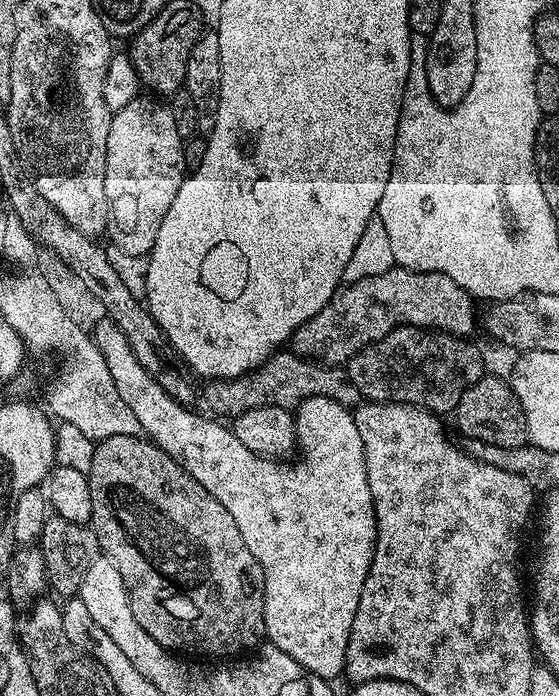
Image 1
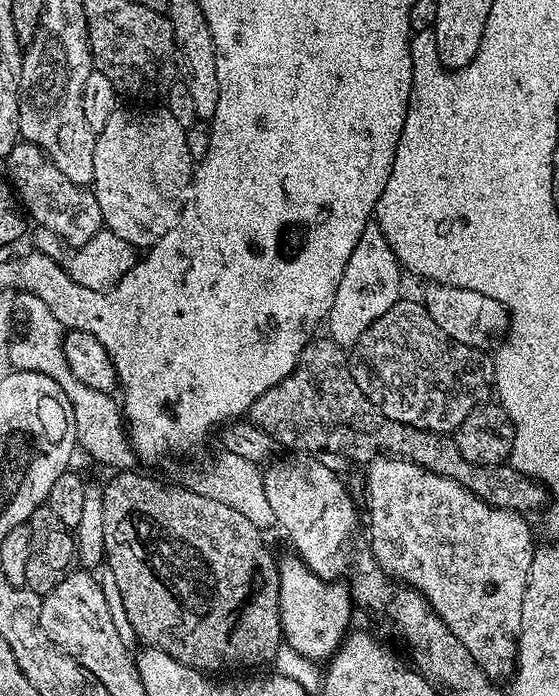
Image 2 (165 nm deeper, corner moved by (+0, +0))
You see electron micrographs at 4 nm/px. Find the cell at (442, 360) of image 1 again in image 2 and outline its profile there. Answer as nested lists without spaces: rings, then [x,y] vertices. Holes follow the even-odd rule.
[[[401,298],[397,304],[390,306],[390,310],[386,310],[386,314],[382,314],[382,318],[378,318],[360,335],[356,345],[348,352],[348,369],[358,386],[358,390],[362,390],[362,394],[366,394],[369,402],[386,418],[390,418],[394,422],[402,422],[406,426],[421,428],[427,432],[452,434],[455,433],[456,427],[466,418],[466,414],[470,414],[470,410],[474,410],[479,404],[485,403],[493,393],[495,365],[493,357],[491,355],[488,357],[488,354],[485,349],[463,345],[454,341],[443,330],[438,330],[438,322],[434,322],[434,318],[430,318],[430,314],[425,310],[423,303],[419,299],[408,300],[408,298]]]

